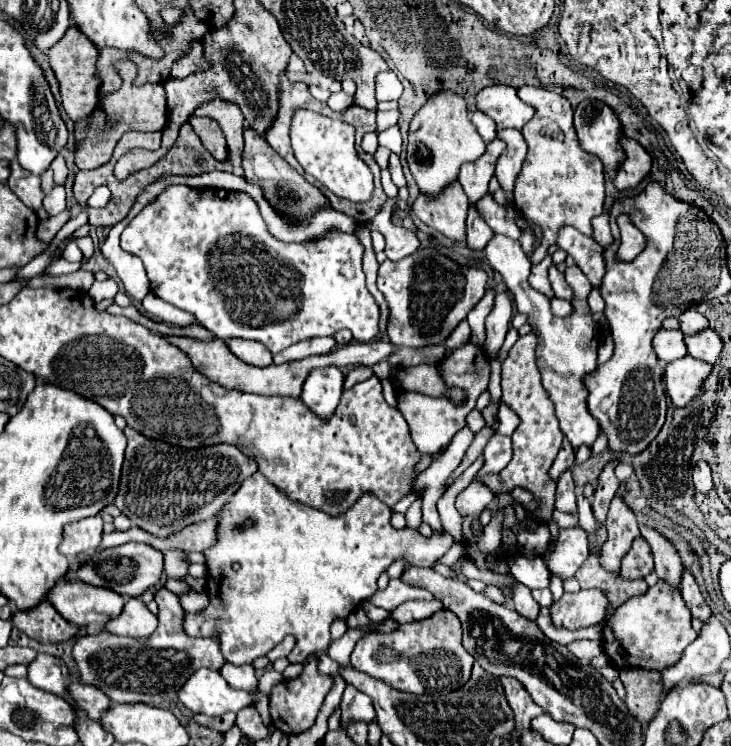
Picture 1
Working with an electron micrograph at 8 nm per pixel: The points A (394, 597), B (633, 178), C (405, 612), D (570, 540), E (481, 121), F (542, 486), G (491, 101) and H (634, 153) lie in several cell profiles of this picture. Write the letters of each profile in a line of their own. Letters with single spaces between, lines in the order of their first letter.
A
B H
C
D
E
F
G

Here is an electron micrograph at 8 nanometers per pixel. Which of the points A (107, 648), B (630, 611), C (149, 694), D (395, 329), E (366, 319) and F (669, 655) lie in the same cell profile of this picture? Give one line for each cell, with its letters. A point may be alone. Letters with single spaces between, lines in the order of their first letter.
A C
B F
D
E

